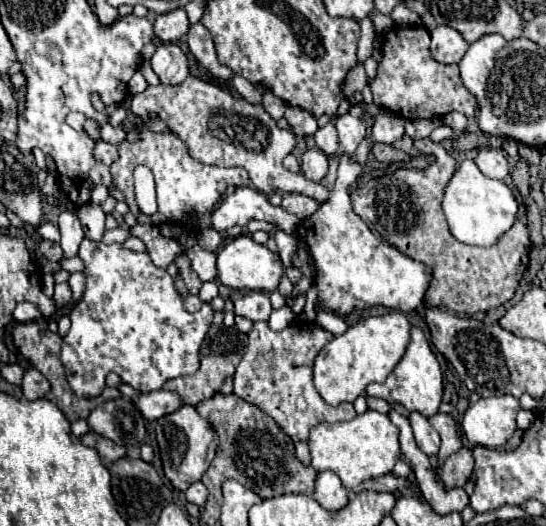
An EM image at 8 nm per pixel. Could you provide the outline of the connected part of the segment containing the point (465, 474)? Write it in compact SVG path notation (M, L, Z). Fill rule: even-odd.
M462 447L460 451L452 453L442 469L442 481L446 487L464 487L464 483L470 479L474 469L474 457L472 449Z

